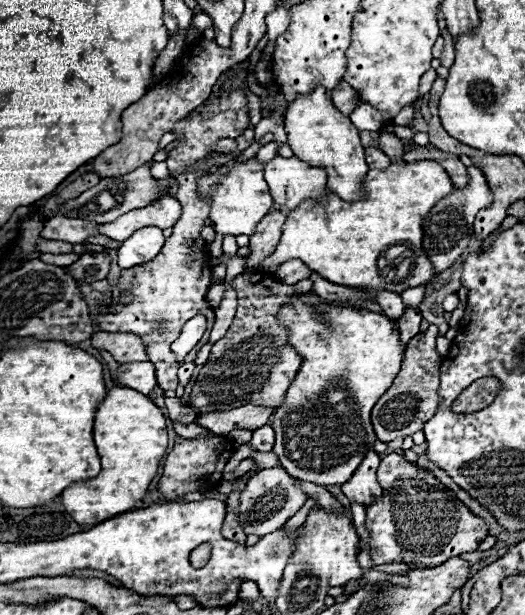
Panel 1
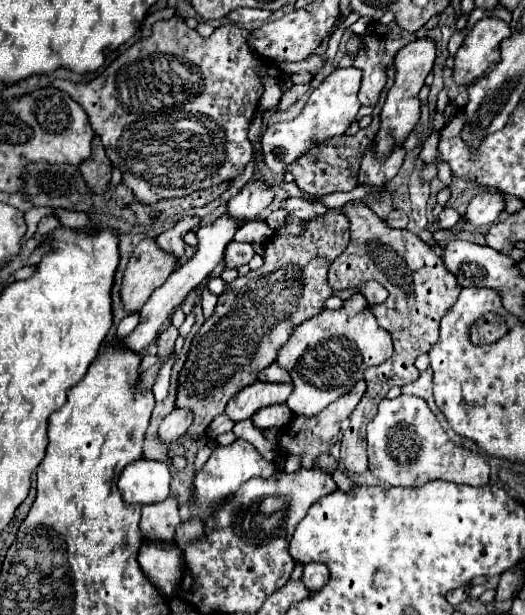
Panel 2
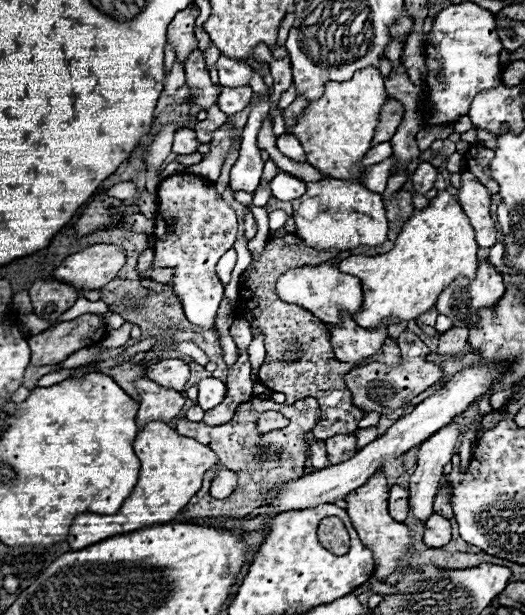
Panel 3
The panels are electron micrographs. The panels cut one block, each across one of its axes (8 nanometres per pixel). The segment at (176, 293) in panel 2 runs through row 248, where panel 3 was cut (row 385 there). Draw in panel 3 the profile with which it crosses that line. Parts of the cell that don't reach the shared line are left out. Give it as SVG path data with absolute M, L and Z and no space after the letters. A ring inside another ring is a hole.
M202 378L196 386L198 386L198 406L202 406L204 410L214 408L226 396L226 386L218 378Z

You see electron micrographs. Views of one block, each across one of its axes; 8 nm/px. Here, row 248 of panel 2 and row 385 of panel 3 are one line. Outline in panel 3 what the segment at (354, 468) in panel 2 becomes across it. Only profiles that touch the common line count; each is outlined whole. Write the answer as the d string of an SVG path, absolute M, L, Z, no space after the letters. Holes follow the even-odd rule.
M404 330L398 336L398 348L400 348L400 358L402 358L400 364L388 366L382 362L372 362L372 364L366 364L362 368L354 368L352 372L348 372L344 376L344 382L352 394L354 406L364 410L366 414L368 412L392 414L396 408L406 406L414 396L418 396L420 392L428 390L430 386L440 382L440 378L444 376L444 372L438 364L426 362L426 356L430 354L430 350L414 332Z

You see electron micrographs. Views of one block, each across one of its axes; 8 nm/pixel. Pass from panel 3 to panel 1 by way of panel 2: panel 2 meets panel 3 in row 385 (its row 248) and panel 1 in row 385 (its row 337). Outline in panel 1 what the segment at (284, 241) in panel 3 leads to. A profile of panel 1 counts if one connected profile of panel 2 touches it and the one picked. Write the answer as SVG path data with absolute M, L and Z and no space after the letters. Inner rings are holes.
M244 272L232 278L230 286L238 294L238 308L236 308L234 322L228 328L226 336L212 346L210 358L200 370L188 400L188 406L198 410L198 414L218 410L218 406L230 408L232 402L284 402L288 386L292 384L292 380L296 378L302 366L302 356L296 352L294 346L288 344L288 330L278 318L278 312L284 306L284 302L288 302L294 296L294 286L288 286L282 282L264 282L264 280L256 282L250 276L270 276L270 272L252 272L252 274Z

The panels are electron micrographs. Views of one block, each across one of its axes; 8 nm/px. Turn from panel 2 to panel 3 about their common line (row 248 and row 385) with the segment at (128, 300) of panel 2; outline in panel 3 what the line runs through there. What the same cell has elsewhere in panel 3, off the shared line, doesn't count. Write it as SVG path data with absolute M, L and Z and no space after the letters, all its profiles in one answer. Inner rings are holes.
M142 376L134 382L138 394L140 394L140 410L136 416L136 424L142 430L148 422L168 422L176 418L186 402L182 392L176 392L172 388L164 388L156 384L154 380Z

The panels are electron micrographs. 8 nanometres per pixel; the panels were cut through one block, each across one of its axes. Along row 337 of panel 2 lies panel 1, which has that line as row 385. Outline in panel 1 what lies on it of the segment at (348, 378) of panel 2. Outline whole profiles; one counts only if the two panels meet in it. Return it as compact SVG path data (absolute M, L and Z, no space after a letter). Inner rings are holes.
M312 292L284 304L278 316L290 332L290 344L304 356L304 364L288 388L284 404L274 412L274 452L280 458L280 466L286 468L286 472L296 480L318 486L344 484L362 464L366 452L374 448L376 434L372 432L370 412L376 400L392 386L392 380L400 370L402 346L398 332L382 314L356 308L332 308Z

